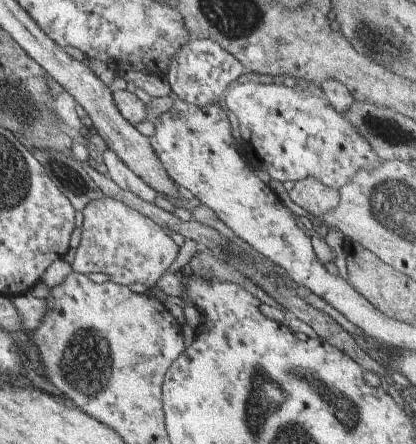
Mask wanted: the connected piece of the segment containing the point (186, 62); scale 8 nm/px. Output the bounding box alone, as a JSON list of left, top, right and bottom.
[165,37,245,107]

